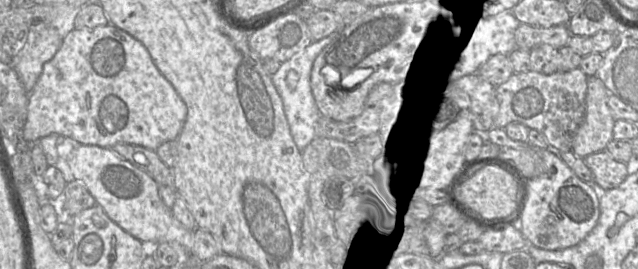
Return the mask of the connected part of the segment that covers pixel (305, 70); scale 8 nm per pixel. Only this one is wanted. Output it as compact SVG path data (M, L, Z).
M341 24L337 30L327 37L313 41L305 49L294 54L289 60L281 63L278 71L272 76L273 84L282 99L291 135L300 152L316 138L316 123L320 119L320 111L316 105L310 84L312 66L318 54L339 36L342 26L345 25Z

